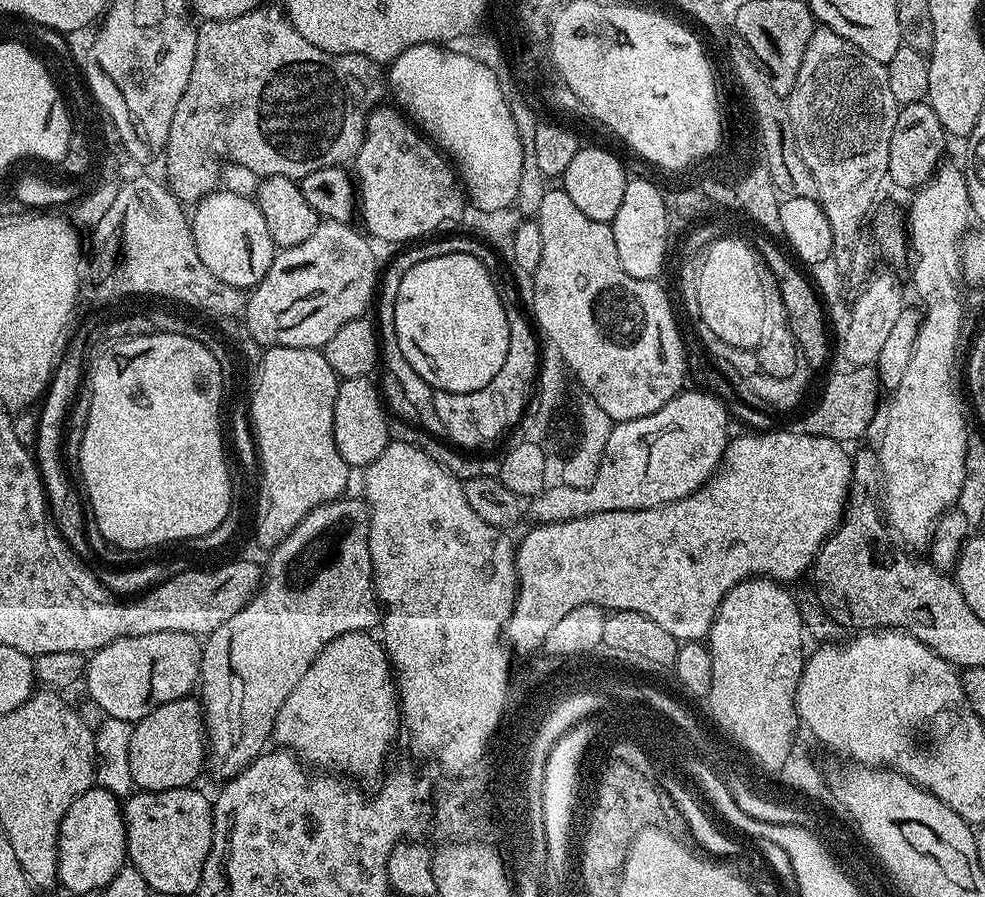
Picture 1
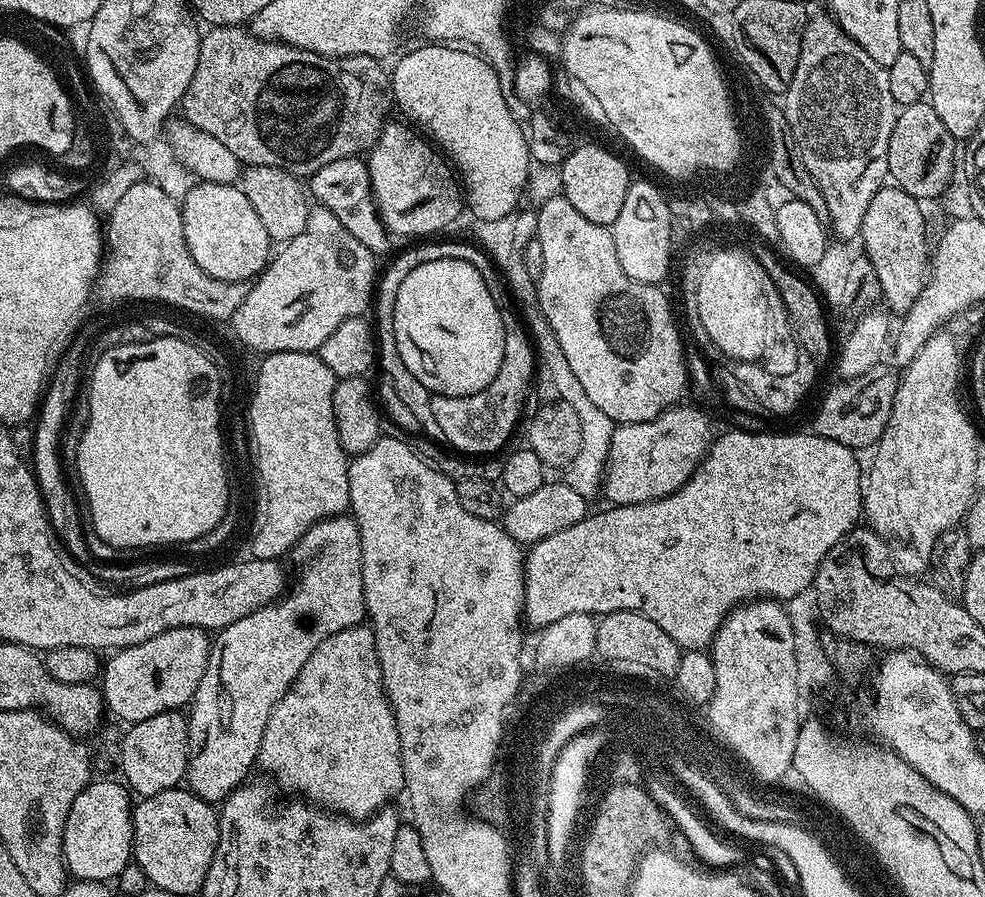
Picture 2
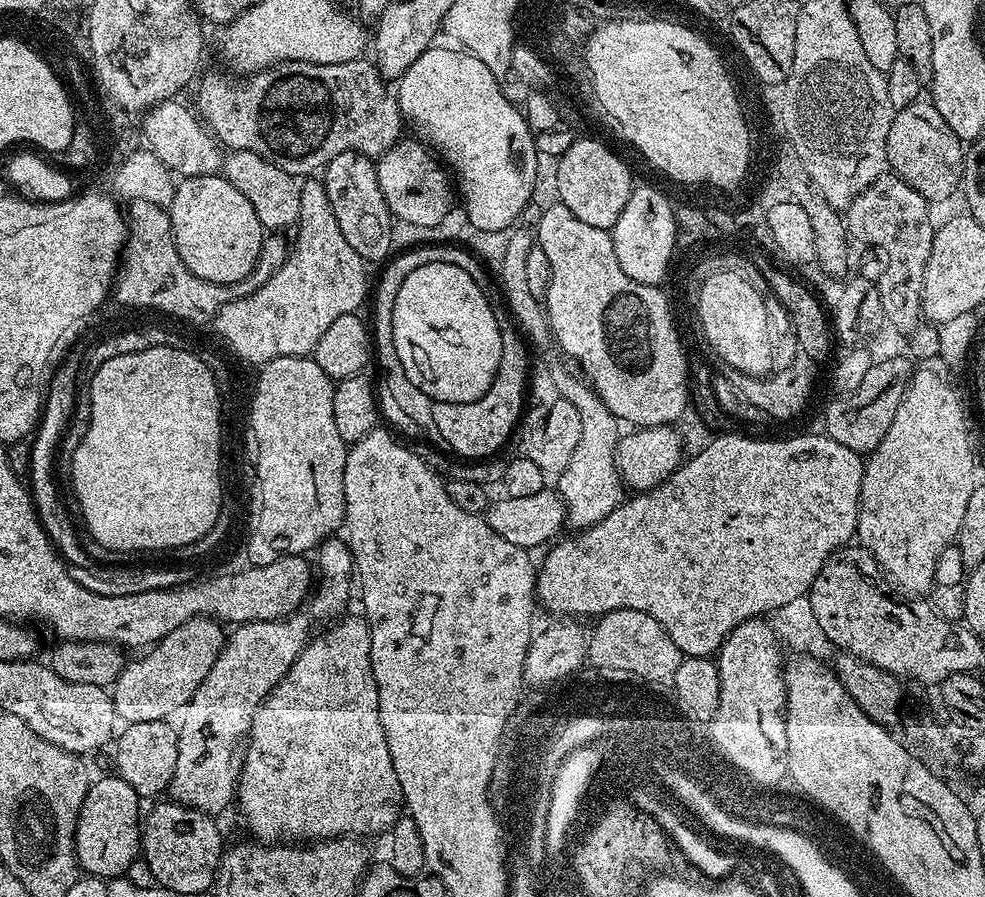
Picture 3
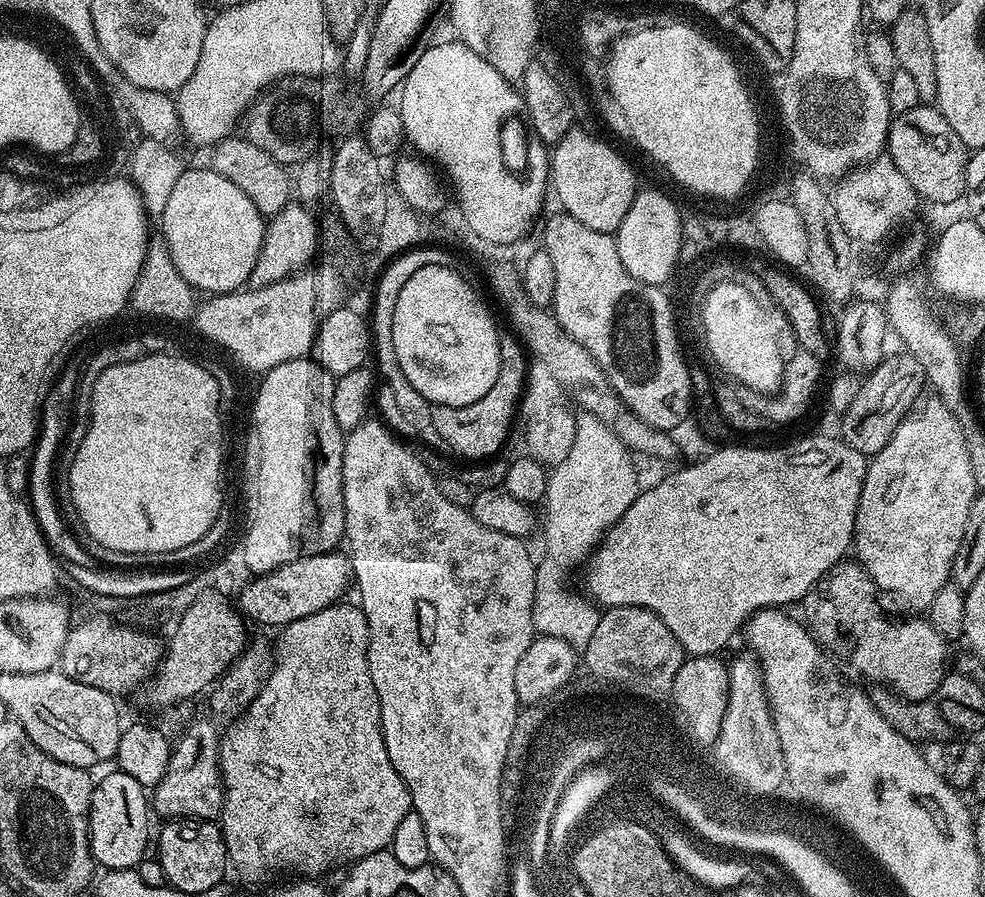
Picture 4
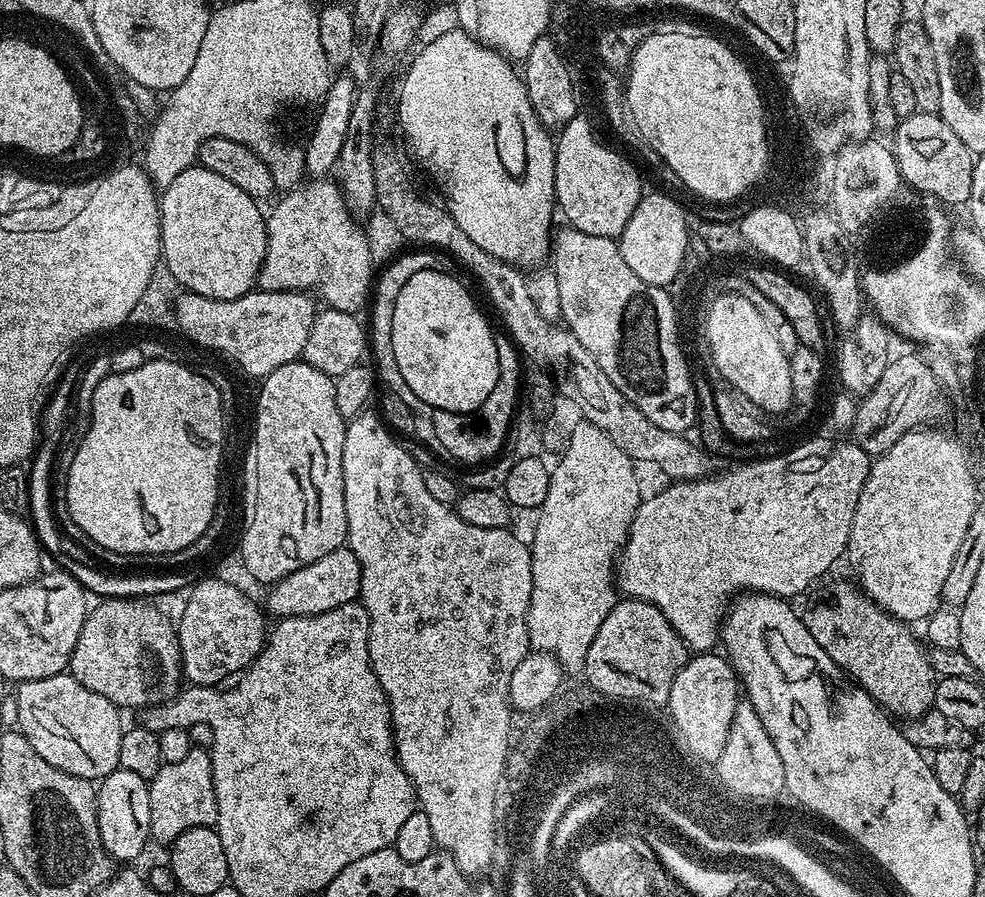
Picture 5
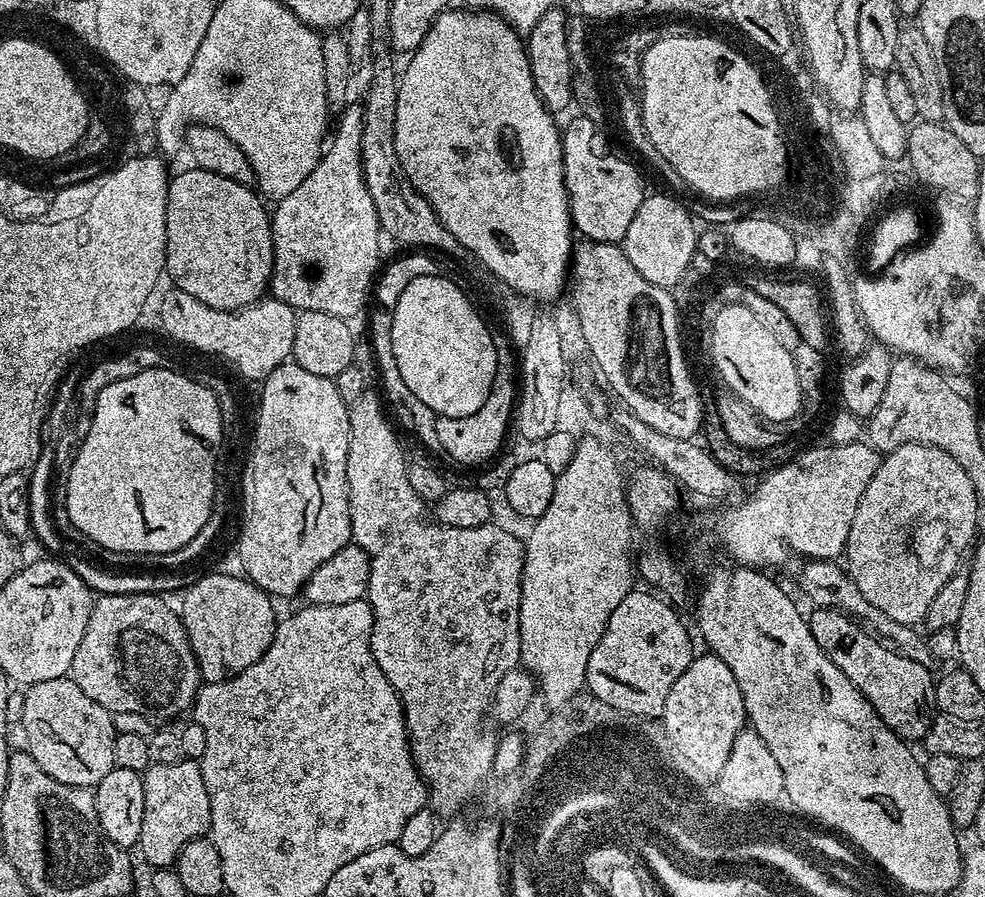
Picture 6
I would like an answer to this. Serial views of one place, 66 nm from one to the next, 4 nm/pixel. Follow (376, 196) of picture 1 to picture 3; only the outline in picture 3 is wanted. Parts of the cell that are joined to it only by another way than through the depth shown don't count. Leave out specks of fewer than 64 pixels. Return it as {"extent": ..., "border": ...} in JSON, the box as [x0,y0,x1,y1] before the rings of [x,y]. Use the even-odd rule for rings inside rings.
{"extent":[376,138,454,226],"border":[[[401,138],[376,160],[378,186],[382,186],[382,194],[397,221],[414,226],[434,226],[442,222],[454,206],[454,184],[441,161],[419,139],[416,140]]]}

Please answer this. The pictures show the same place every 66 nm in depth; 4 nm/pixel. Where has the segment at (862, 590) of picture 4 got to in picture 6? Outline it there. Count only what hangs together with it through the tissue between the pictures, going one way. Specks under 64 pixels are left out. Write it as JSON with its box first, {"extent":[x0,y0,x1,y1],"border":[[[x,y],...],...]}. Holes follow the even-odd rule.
{"extent":[806,607,934,742],"border":[[[813,607],[811,611],[806,616],[810,634],[814,634],[814,642],[822,646],[826,658],[830,658],[830,662],[834,662],[850,682],[854,682],[870,706],[874,706],[878,718],[882,718],[894,735],[905,742],[923,741],[934,719],[930,711],[934,704],[933,673],[921,663],[902,658],[902,655],[888,649],[882,640],[872,636],[848,614],[836,608]]]}

